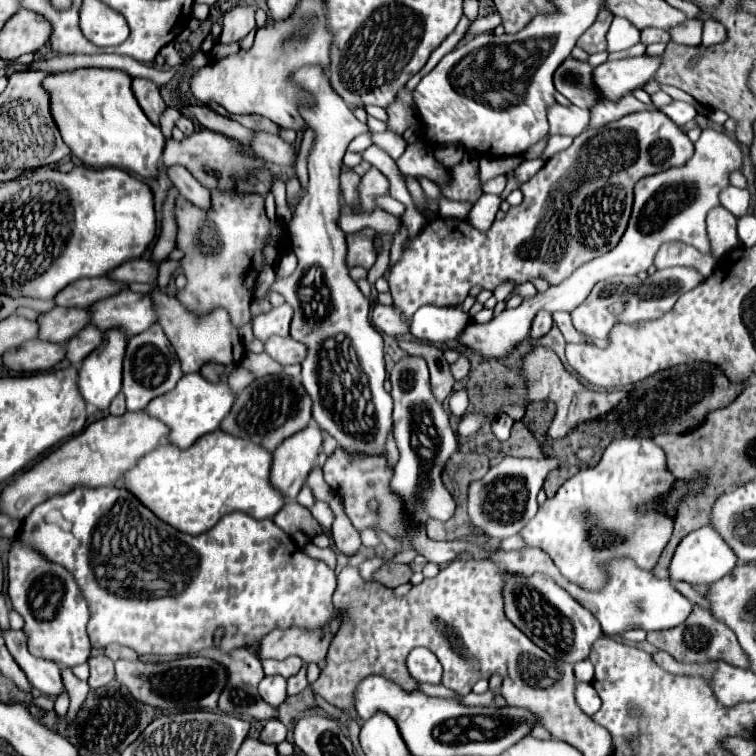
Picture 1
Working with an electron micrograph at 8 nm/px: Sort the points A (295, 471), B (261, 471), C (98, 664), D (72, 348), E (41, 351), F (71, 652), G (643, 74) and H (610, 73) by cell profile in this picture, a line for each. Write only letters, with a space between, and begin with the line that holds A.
A
B
C
D
E
F
G H

